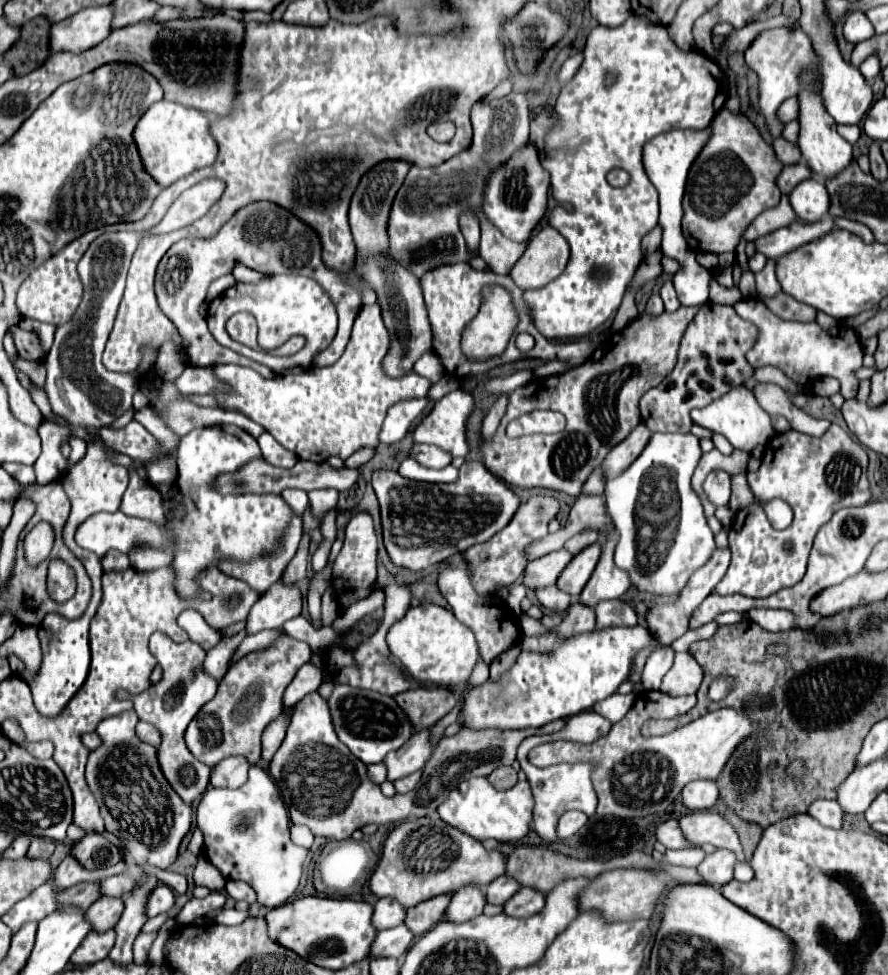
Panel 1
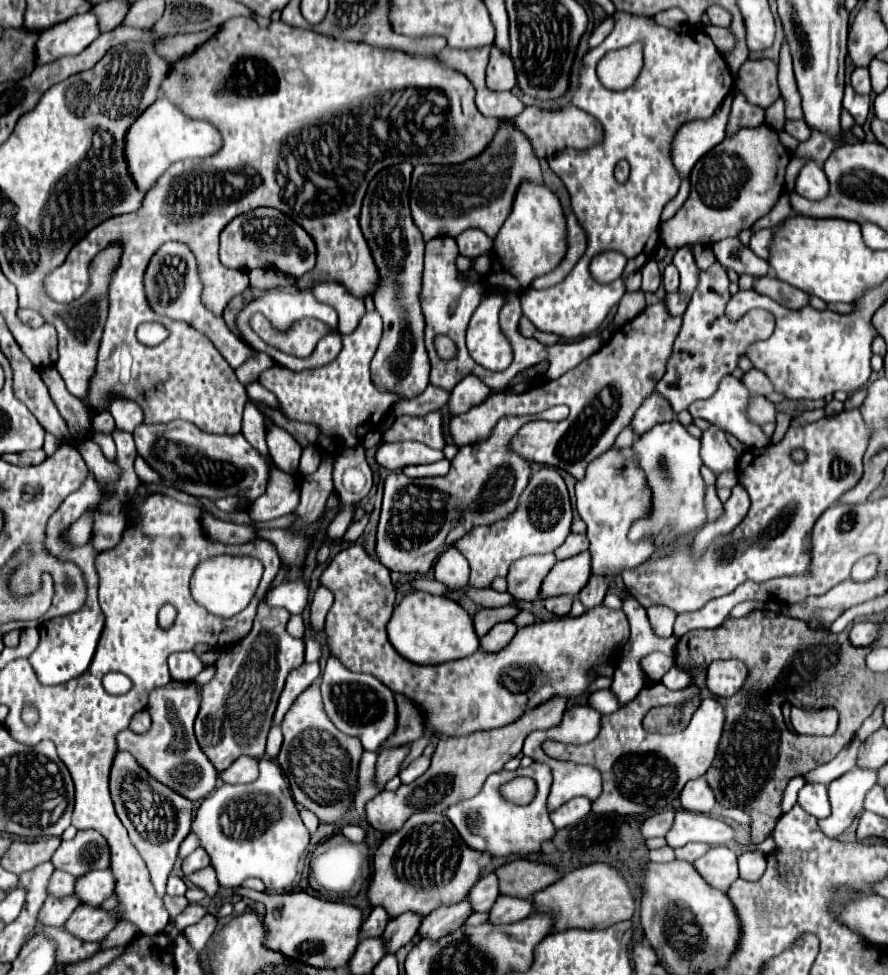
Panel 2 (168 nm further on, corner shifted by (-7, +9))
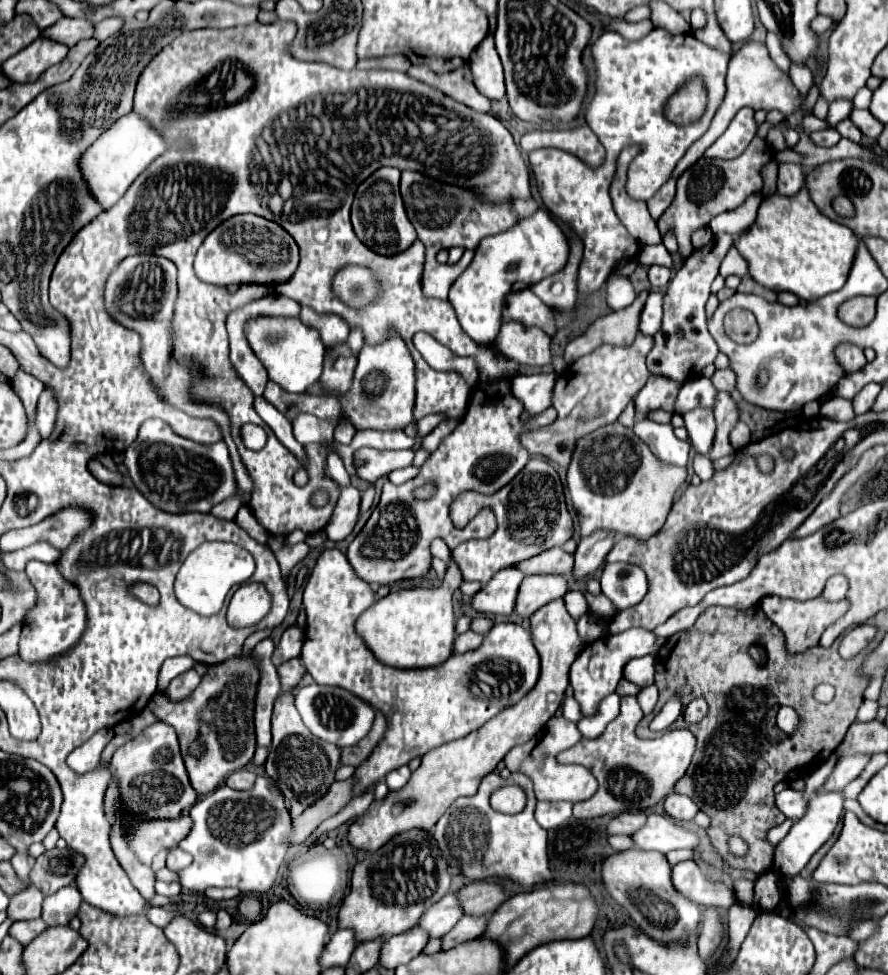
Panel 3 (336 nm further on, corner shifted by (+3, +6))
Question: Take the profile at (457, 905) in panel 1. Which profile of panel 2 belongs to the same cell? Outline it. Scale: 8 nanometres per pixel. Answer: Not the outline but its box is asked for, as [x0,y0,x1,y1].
[420,900,470,940]

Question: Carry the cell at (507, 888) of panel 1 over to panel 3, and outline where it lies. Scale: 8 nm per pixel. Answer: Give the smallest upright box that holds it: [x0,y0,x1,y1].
[418,893,464,937]

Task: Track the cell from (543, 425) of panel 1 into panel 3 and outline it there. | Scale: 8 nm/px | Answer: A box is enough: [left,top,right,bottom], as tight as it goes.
[346,379,556,585]

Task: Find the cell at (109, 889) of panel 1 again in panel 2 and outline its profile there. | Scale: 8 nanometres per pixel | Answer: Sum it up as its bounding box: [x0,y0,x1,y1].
[74,870,114,906]

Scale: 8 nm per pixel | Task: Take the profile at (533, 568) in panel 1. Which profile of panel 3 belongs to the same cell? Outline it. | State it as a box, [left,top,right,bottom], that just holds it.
[472,567,526,615]

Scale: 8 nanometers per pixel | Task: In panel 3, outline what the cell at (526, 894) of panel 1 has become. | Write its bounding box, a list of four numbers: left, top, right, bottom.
[442,915,488,949]

